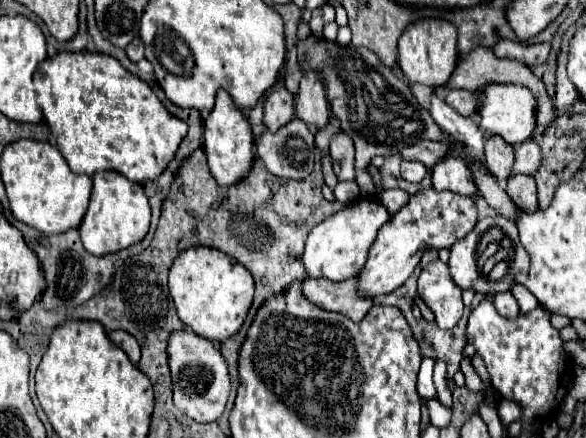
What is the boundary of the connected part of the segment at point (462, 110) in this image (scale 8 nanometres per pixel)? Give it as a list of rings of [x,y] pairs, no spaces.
[[[449,90],[445,96],[445,102],[451,108],[455,108],[455,112],[459,112],[461,116],[471,116],[477,110],[479,94],[469,90]]]

